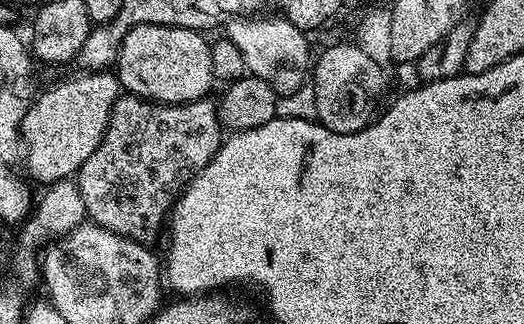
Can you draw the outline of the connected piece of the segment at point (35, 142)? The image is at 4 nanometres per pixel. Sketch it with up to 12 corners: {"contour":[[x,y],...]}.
{"contour":[[81,71],[21,120],[30,175],[77,174],[103,139],[116,72]]}

